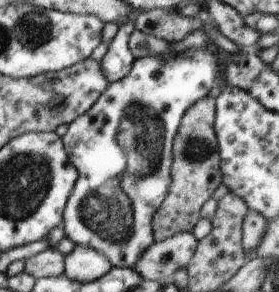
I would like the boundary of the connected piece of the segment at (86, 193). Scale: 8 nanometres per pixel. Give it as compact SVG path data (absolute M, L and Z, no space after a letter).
M207 44L199 47L198 49L189 49L189 51L183 51L181 55L175 55L173 51L167 51L167 53L161 53L155 55L149 55L149 57L141 57L141 59L135 58L135 63L129 75L123 77L121 81L110 82L107 86L105 93L101 98L95 102L93 109L86 111L85 114L79 115L73 122L69 124L68 130L62 139L65 141L66 151L69 153L71 161L74 166L78 168L78 181L74 186L74 191L67 200L66 207L66 221L64 222L65 237L71 239L75 245L83 245L83 247L91 247L95 249L95 253L103 253L109 263L113 267L131 268L137 266L143 257L143 254L154 243L154 235L152 230L153 214L161 207L167 193L169 193L169 185L171 185L171 143L173 143L173 137L179 129L181 119L185 115L185 111L189 109L196 101L203 99L209 95L209 91L213 87L217 86L217 81L221 77L221 65L224 63L222 60L222 53L215 47Z

